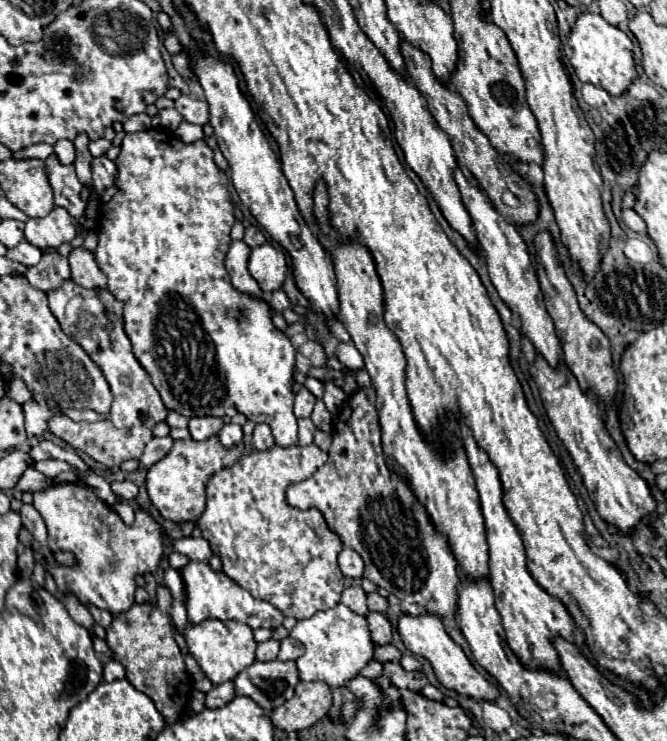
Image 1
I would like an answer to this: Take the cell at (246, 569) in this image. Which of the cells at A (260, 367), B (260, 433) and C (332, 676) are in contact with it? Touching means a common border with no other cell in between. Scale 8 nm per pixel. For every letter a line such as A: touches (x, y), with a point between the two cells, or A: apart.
A: touches (286, 446)
B: touches (265, 449)
C: touches (318, 611)

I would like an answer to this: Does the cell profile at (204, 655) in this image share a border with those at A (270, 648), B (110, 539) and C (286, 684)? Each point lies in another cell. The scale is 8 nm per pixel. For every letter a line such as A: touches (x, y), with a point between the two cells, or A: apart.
A: touches (255, 650)
B: apart
C: touches (244, 668)

